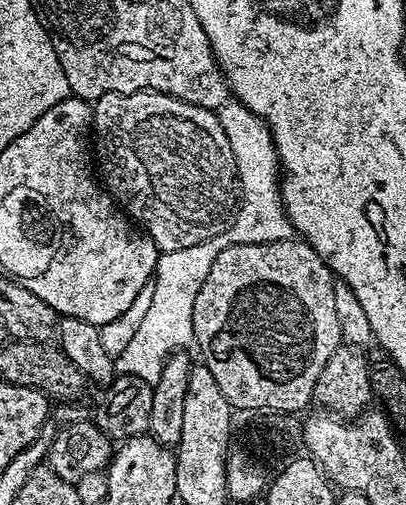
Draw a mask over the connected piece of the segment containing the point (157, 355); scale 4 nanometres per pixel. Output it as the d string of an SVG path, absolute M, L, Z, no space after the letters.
M236 101L218 107L215 114L219 125L223 125L223 133L227 133L227 141L231 141L231 153L235 153L239 206L232 223L225 228L222 235L216 235L187 249L163 251L158 254L157 270L151 280L155 285L151 306L127 349L115 356L117 375L139 377L139 381L154 385L162 376L169 356L188 348L194 342L195 297L199 289L203 289L203 281L207 281L207 273L211 273L211 265L215 265L215 257L219 257L223 249L244 243L283 241L294 234L281 200L277 150L269 126L255 113L251 113L251 109Z

